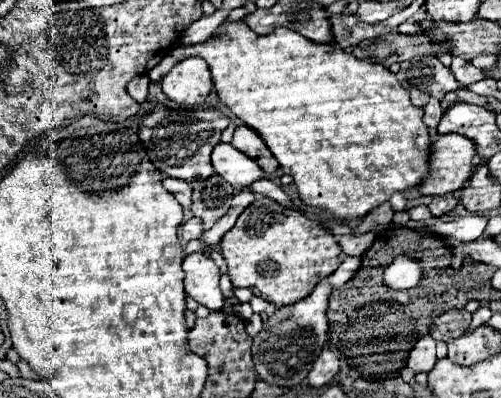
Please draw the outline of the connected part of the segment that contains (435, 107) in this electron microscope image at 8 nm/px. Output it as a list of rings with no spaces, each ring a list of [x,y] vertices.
[[[431,98],[429,104],[427,104],[423,110],[425,110],[423,122],[427,124],[429,130],[435,130],[437,124],[439,124],[439,120],[441,120],[441,116],[443,116],[443,108],[439,106],[439,100],[437,100],[437,98]]]

